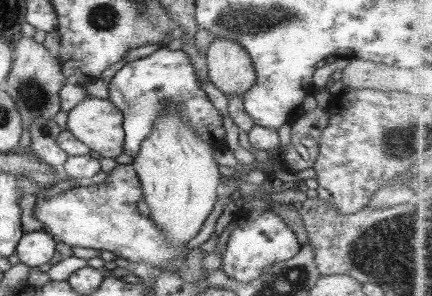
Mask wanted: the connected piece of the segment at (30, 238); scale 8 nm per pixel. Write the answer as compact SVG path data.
M31 231L23 234L19 241L16 252L20 263L29 268L38 268L41 265L49 264L55 255L57 243L44 231Z

